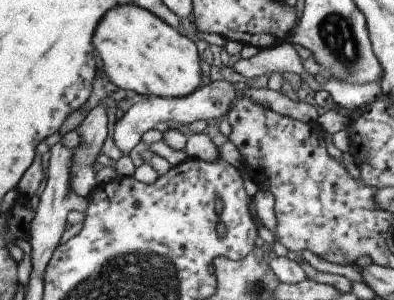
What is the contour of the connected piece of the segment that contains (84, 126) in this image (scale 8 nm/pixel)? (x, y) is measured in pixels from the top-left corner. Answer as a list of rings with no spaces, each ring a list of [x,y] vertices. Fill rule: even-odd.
[[[94,107],[73,129],[78,134],[79,143],[71,149],[69,189],[80,197],[86,198],[96,185],[94,159],[101,153],[100,147],[108,133],[105,109],[106,107]]]

